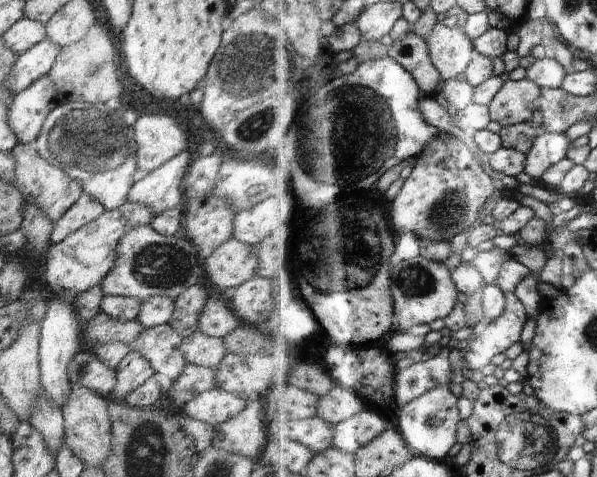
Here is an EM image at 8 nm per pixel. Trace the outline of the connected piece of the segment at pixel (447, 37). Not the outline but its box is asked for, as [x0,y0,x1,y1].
[427,22,474,78]

